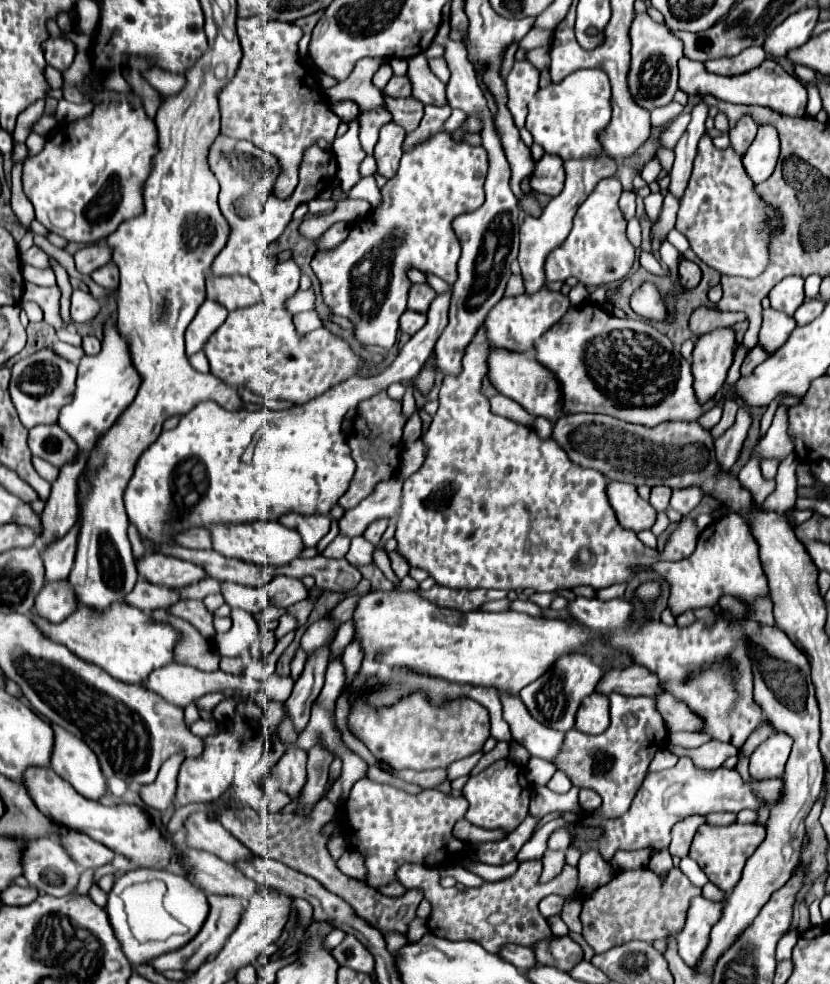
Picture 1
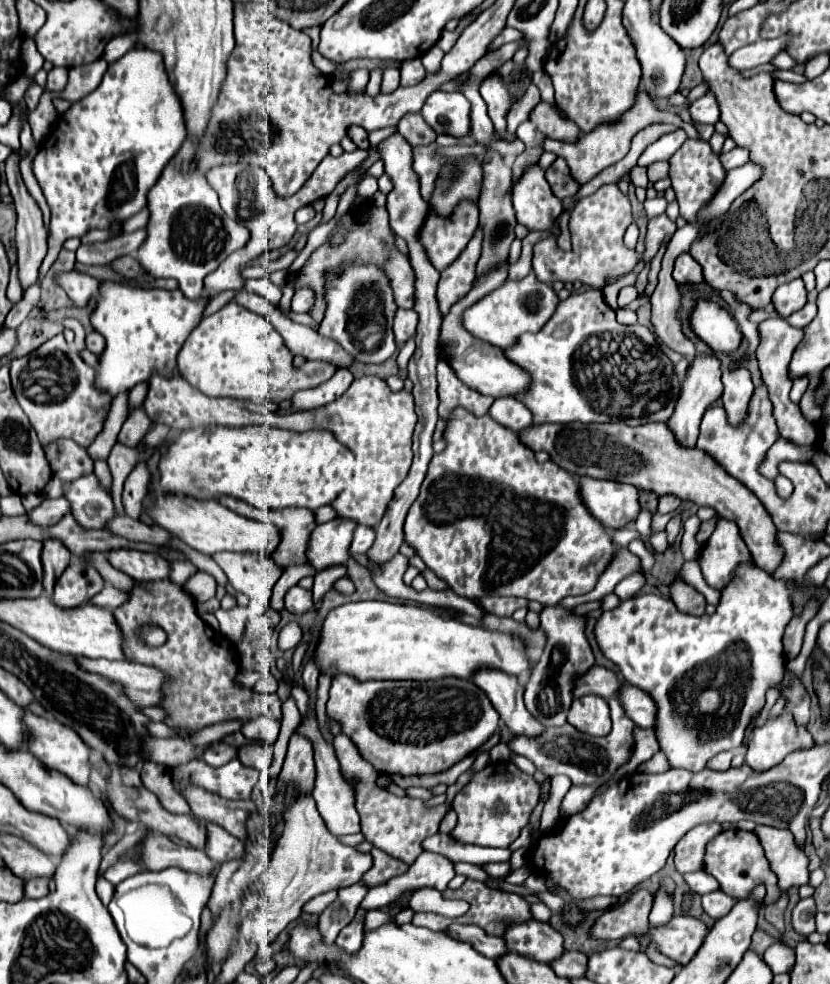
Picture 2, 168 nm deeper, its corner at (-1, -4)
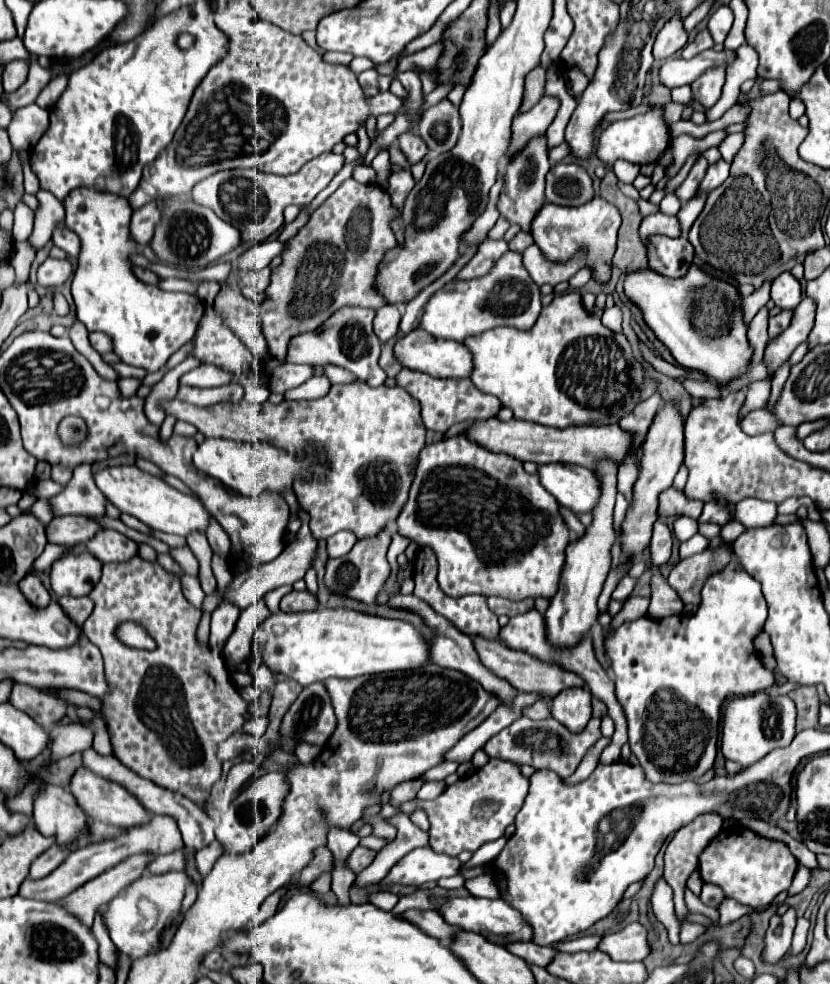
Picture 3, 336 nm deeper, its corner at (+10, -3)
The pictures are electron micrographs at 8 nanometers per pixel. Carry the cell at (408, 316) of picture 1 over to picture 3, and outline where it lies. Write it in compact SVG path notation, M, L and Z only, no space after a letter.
M382 306L374 318L374 332L382 342L386 342L396 336L398 324L400 324L400 310L396 306Z

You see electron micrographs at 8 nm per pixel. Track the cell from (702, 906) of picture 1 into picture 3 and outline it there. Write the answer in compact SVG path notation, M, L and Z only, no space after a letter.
M638 922L628 924L618 932L606 934L600 940L598 950L606 952L612 960L624 960L624 962L644 960L650 952L646 942L646 930Z

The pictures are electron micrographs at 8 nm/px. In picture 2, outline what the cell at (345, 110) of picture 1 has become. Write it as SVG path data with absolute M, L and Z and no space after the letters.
M349 127L347 135L353 139L353 143L359 147L359 149L369 149L369 141L367 141L367 133L359 127Z

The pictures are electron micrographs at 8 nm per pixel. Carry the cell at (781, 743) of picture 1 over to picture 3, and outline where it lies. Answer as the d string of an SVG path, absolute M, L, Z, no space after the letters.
M756 692L748 696L732 696L722 710L722 754L726 760L742 766L756 764L768 752L784 748L794 740L796 706L788 696L770 696L768 692Z

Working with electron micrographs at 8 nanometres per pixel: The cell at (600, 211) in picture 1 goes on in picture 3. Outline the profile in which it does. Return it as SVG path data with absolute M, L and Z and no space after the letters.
M534 244L528 246L522 256L524 256L524 268L528 270L530 278L538 286L542 286L542 284L556 286L558 282L570 280L584 266L582 256L576 256L576 260L568 260L568 264L548 264L548 260L544 260L544 256L540 256L540 248L536 248Z

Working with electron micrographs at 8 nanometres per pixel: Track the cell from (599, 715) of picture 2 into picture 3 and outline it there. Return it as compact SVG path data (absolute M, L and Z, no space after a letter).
M566 688L552 698L552 716L570 732L580 732L592 716L588 688Z

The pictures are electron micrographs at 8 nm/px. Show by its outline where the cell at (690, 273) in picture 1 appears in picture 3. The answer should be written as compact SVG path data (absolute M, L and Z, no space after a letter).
M650 236L646 242L648 266L654 272L660 272L668 278L680 278L688 270L688 264L694 260L694 248L686 236L668 238L668 236Z

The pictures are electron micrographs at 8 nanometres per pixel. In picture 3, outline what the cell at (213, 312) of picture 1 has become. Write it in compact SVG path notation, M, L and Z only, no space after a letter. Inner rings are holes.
M328 152L320 154L318 158L304 164L298 172L288 176L266 174L258 168L222 170L198 182L192 190L192 196L198 204L210 208L218 218L236 226L244 242L262 242L282 228L284 208L288 204L296 206L310 204L316 198L316 194L322 192L330 184L330 180L342 170L342 166L344 166L344 156ZM266 200L268 200L268 212L266 212Z

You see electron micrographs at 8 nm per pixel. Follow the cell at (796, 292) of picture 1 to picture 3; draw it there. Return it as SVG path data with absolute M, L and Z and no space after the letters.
M782 272L772 282L772 296L770 298L776 306L780 306L784 310L794 310L802 300L800 282L790 272Z

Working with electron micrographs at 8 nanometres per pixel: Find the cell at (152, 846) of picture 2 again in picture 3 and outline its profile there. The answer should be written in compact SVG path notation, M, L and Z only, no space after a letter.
M156 814L148 824L144 826L136 826L130 830L122 830L120 834L116 834L112 840L100 842L100 844L92 844L92 846L84 846L78 852L72 852L68 856L68 860L64 860L64 864L60 864L52 874L48 874L46 878L40 880L32 880L26 878L20 884L18 894L24 898L32 898L32 900L46 900L46 902L56 902L64 896L68 896L68 892L76 890L78 886L82 886L84 882L96 878L98 874L102 874L104 870L112 868L114 864L118 864L120 860L124 860L126 856L132 854L142 854L142 852L152 852L152 854L168 854L174 852L176 848L176 834L180 834L176 820L172 816L160 816Z

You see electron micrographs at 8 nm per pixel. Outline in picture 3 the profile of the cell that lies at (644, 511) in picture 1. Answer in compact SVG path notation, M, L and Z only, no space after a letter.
M540 464L538 478L540 484L574 514L592 512L600 496L596 474L578 464Z

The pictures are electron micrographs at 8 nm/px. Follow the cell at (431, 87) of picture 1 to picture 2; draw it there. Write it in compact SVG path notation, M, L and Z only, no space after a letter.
M433 91L427 97L421 115L435 129L435 133L447 133L455 137L469 135L469 105L461 93Z

